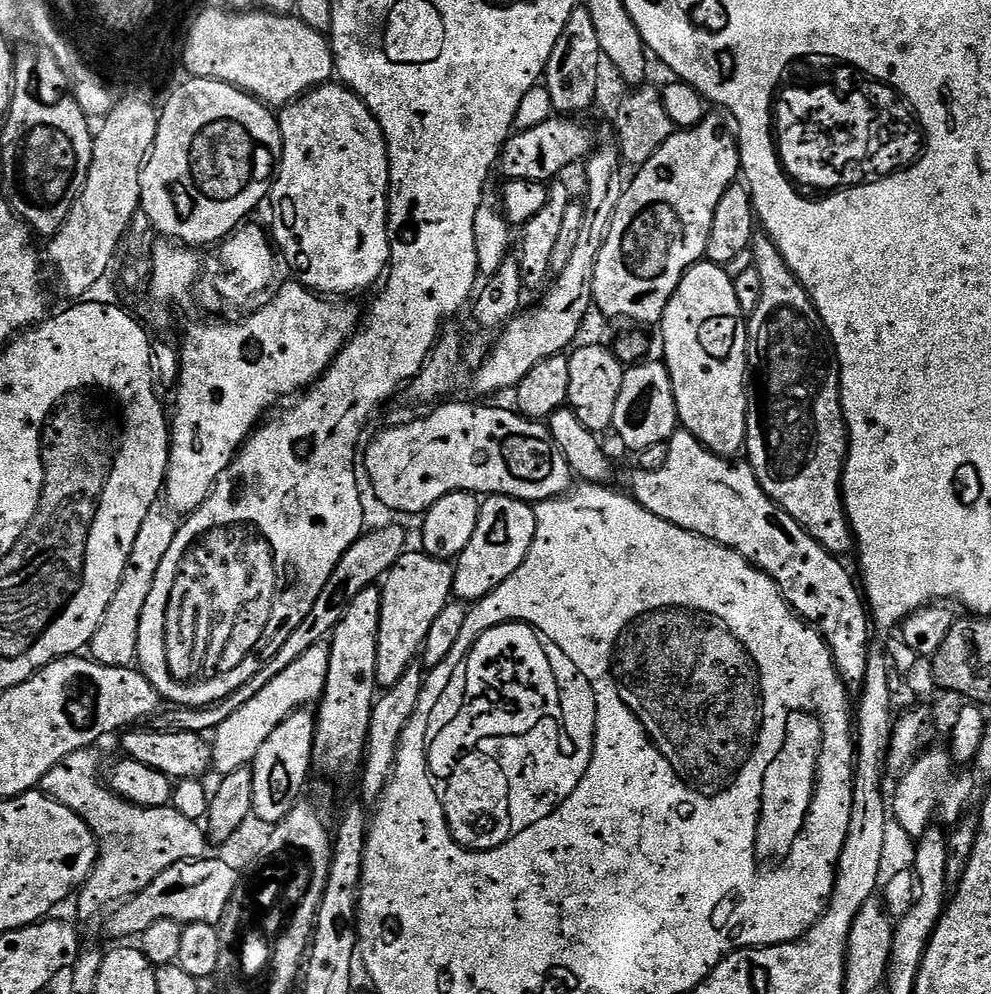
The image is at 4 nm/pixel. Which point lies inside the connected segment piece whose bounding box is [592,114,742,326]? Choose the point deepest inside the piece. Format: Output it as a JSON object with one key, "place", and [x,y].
{"place":[660,231]}

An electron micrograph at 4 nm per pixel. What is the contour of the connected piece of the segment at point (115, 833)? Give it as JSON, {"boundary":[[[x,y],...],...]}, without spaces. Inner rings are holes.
{"boundary":[[[97,747],[83,748],[67,755],[66,758],[51,768],[50,773],[43,776],[38,785],[39,791],[52,800],[64,804],[68,809],[74,810],[86,822],[87,826],[97,838],[97,860],[91,874],[83,885],[76,900],[77,921],[92,922],[98,919],[102,911],[105,912],[118,908],[131,896],[145,889],[154,879],[168,870],[170,866],[180,861],[194,861],[203,859],[206,848],[210,846],[207,833],[199,821],[186,818],[173,805],[166,807],[140,807],[122,799],[112,789],[102,786],[98,780],[100,776],[100,751]]]}

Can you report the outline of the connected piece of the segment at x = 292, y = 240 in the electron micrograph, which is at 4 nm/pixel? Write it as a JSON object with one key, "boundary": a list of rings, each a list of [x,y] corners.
{"boundary":[[[329,82],[312,88],[305,96],[300,96],[292,104],[285,104],[279,109],[280,133],[284,139],[284,152],[280,156],[278,171],[272,181],[270,205],[272,204],[272,228],[270,236],[278,249],[279,255],[292,268],[297,268],[295,279],[313,292],[319,292],[329,298],[348,298],[351,292],[360,292],[368,288],[376,279],[385,275],[392,259],[392,243],[388,237],[388,143],[384,141],[384,131],[374,118],[371,110],[364,105],[364,100],[351,88],[340,82]]]}

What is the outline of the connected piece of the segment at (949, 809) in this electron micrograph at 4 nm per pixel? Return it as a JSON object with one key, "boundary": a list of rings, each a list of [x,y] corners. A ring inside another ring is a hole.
{"boundary":[[[929,747],[920,753],[907,768],[903,769],[900,781],[896,784],[896,793],[890,796],[890,812],[900,823],[900,828],[911,838],[919,838],[925,830],[933,827],[936,815],[939,814],[943,823],[948,826],[959,821],[964,808],[964,784],[960,781],[957,765],[951,751],[947,747]]]}

